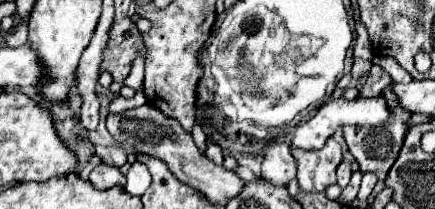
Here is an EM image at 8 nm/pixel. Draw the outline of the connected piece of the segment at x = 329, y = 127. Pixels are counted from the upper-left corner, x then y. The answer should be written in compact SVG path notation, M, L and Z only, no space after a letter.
M373 97L373 99L353 99L353 101L345 101L345 99L331 99L327 103L321 105L321 109L315 113L315 117L311 117L309 121L301 123L293 137L291 137L291 145L295 149L321 149L325 145L325 141L335 133L335 129L345 127L345 125L353 125L353 127L375 127L375 125L383 125L389 119L389 107L385 105L383 97Z

